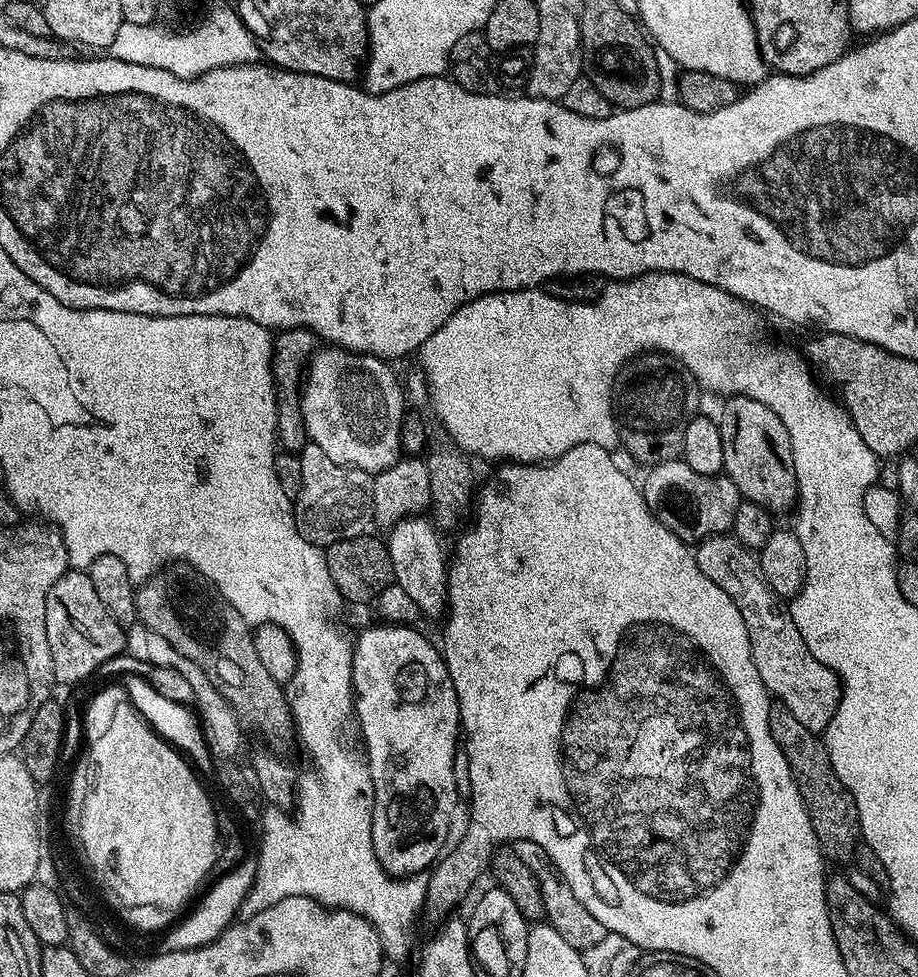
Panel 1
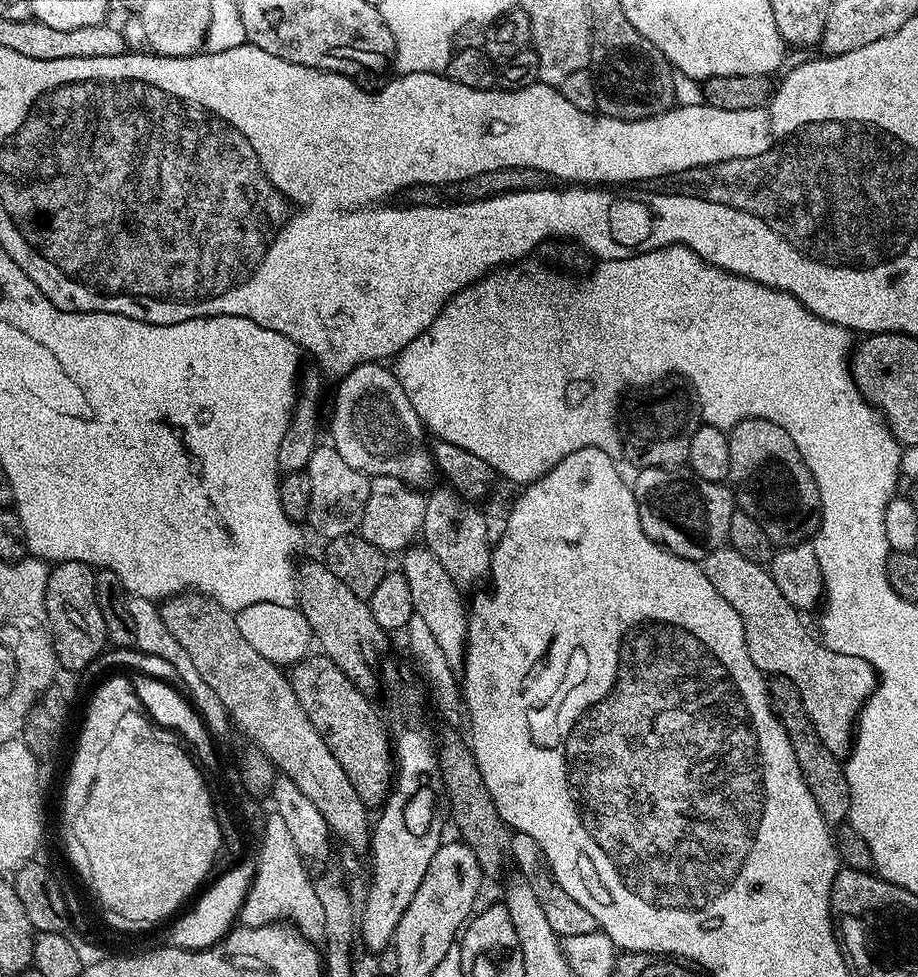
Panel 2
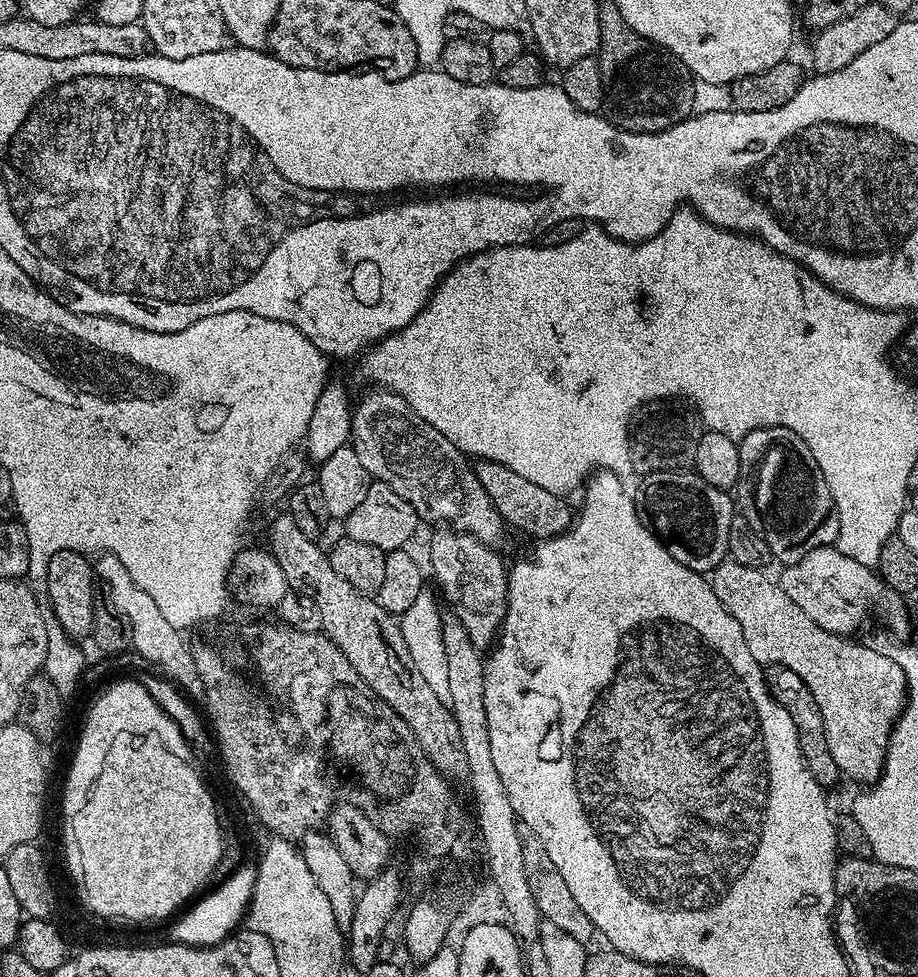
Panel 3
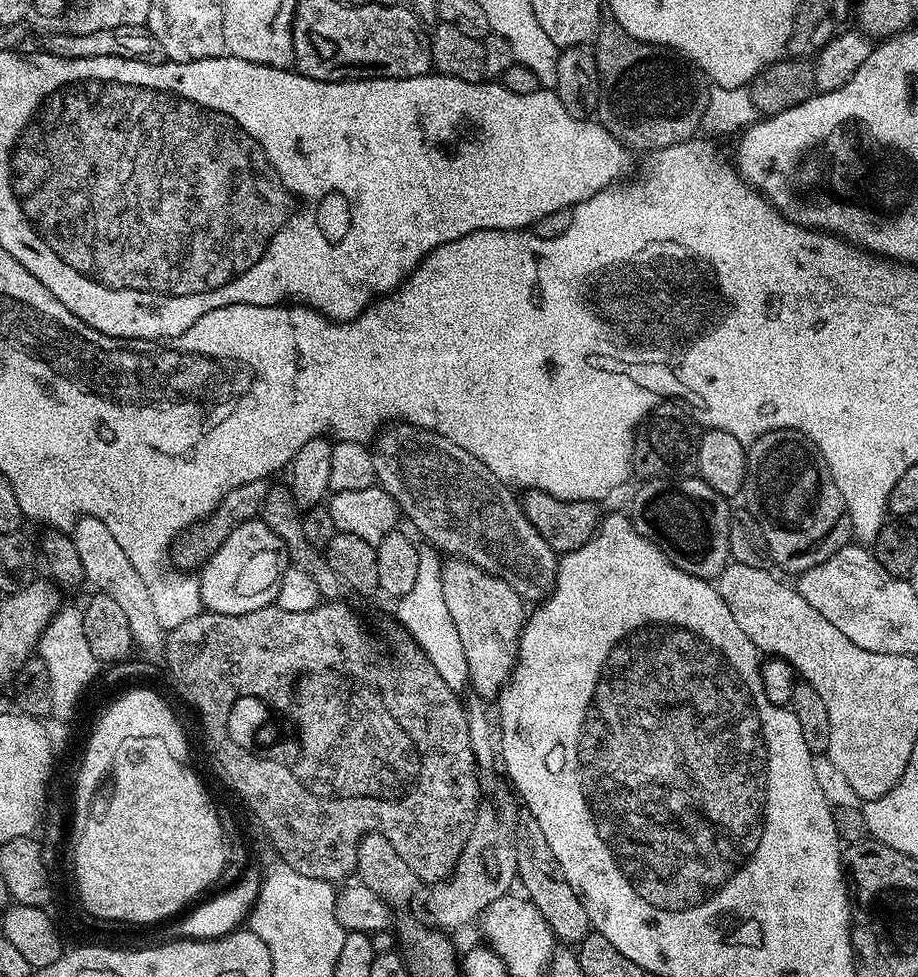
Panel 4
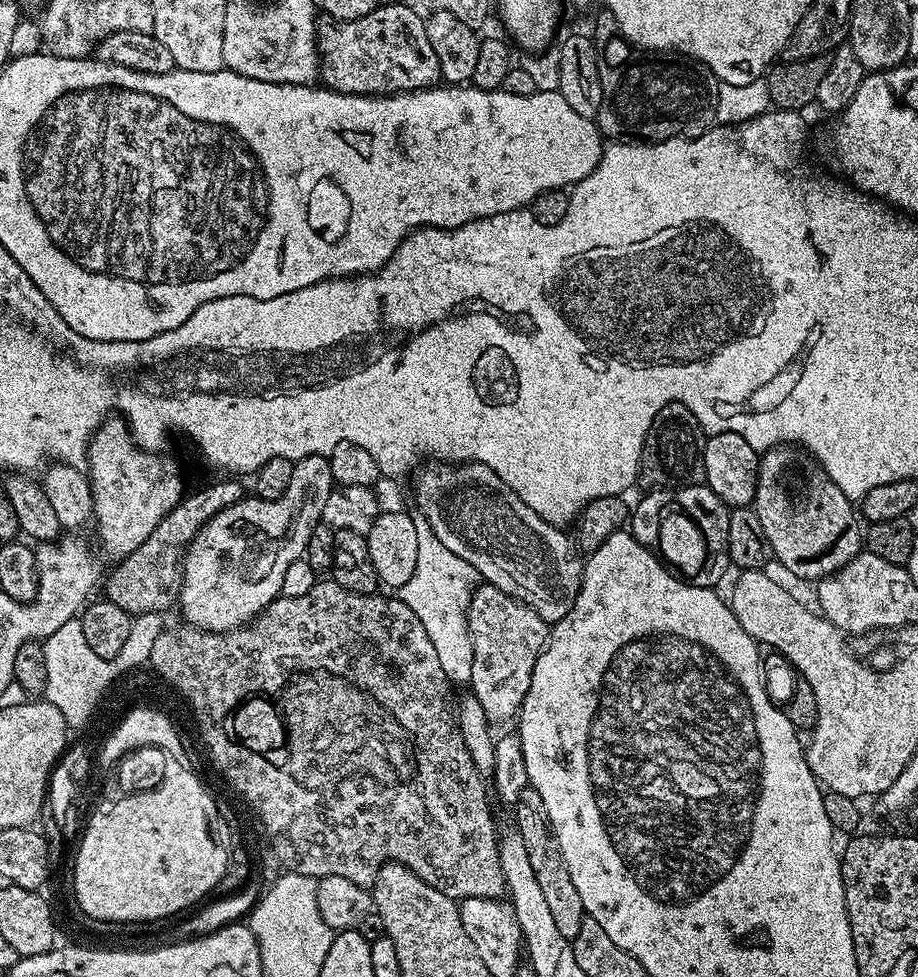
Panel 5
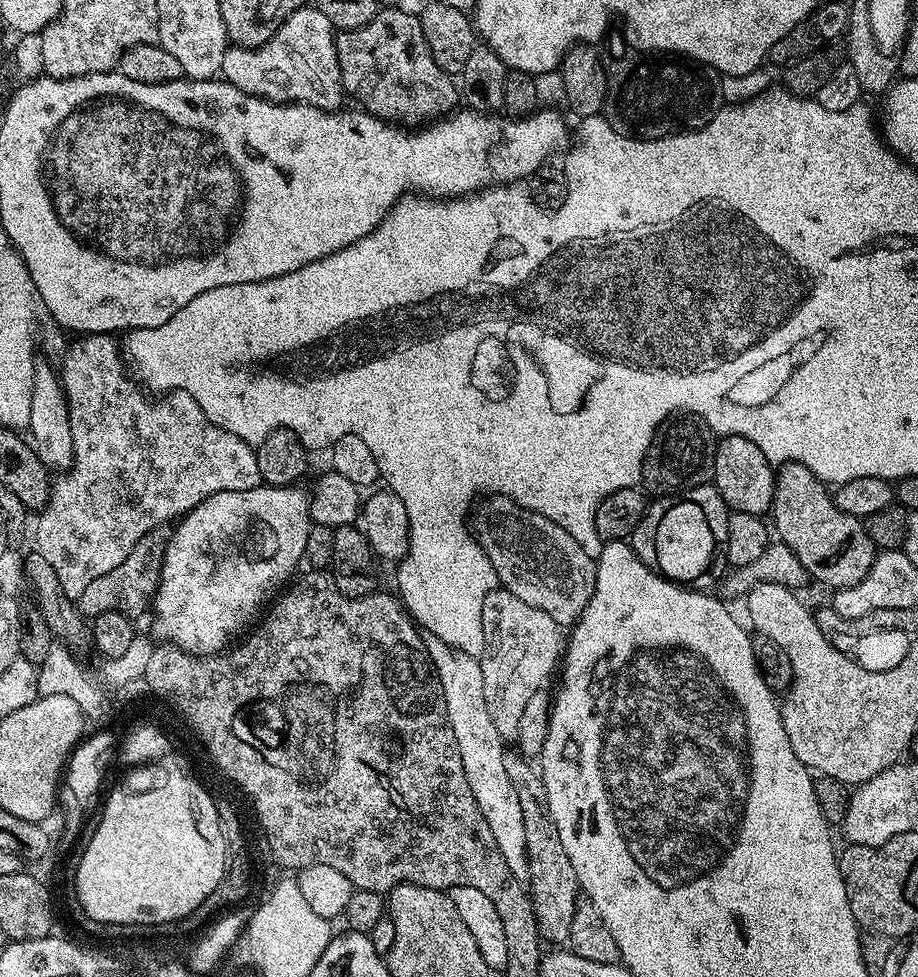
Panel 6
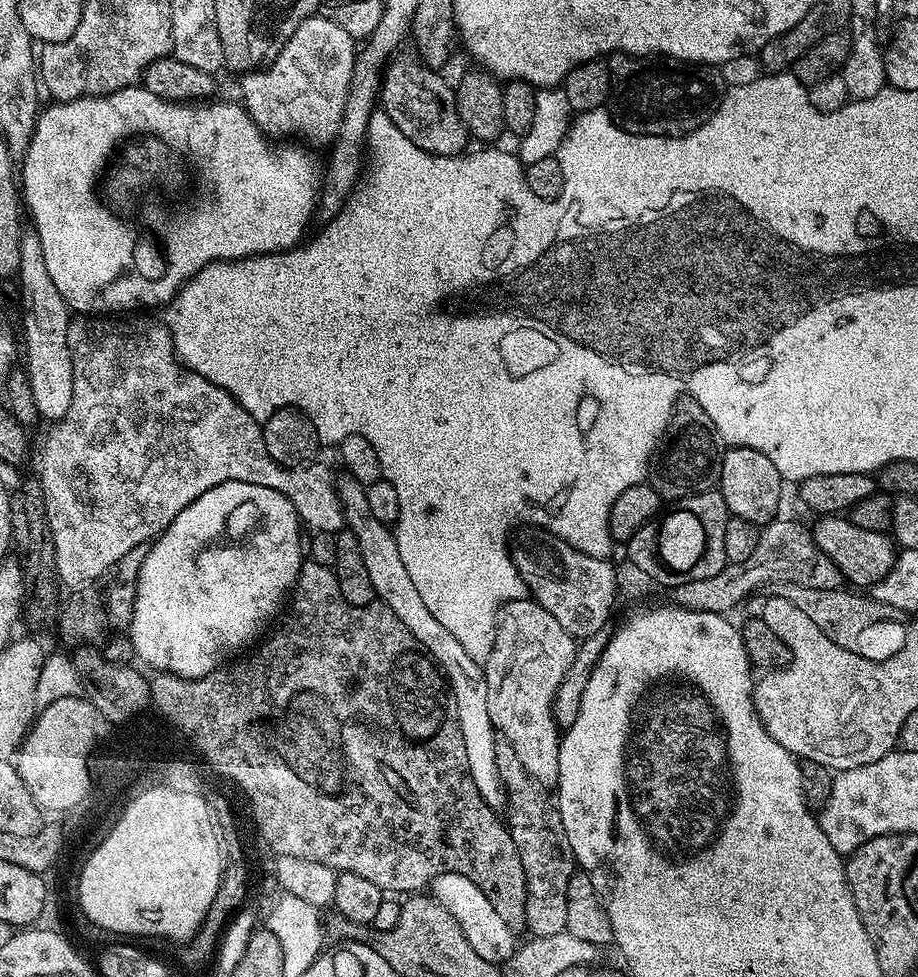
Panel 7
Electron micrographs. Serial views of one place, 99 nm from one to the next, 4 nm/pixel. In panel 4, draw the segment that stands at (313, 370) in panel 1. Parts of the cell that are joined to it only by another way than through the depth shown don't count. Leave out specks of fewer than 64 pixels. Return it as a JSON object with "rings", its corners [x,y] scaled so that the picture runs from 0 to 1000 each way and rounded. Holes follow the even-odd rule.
{"rings":[[[439,432],[428,433],[424,438],[427,439],[424,442],[422,440],[415,441],[407,450],[405,468],[407,469],[407,481],[410,482],[410,495],[423,503],[425,510],[429,510],[429,514],[436,519],[437,525],[443,531],[446,528],[449,531],[450,538],[466,552],[463,554],[469,560],[478,563],[480,566],[487,567],[489,570],[511,573],[514,577],[533,585],[535,590],[547,592],[547,596],[554,598],[566,609],[566,613],[572,616],[578,616],[578,614],[588,616],[592,615],[593,611],[598,610],[601,607],[601,602],[606,599],[608,566],[596,557],[595,552],[578,536],[577,531],[574,530],[568,520],[568,513],[564,511],[563,505],[550,492],[541,489],[528,475],[521,473],[521,469],[516,469],[516,465],[502,464],[500,466],[501,471],[492,471],[490,466],[496,465],[498,458],[495,452],[490,452],[490,448],[481,448],[481,444]]]}

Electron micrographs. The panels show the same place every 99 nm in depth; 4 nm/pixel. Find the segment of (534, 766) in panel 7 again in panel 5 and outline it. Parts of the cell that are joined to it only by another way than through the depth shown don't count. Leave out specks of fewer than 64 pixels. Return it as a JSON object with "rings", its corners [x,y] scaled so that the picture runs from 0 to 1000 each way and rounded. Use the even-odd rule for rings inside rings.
{"rings":[[[524,597],[515,606],[510,617],[510,648],[516,661],[516,678],[514,679],[513,711],[525,723],[533,739],[553,737],[565,730],[569,719],[573,714],[573,706],[577,706],[577,694],[582,690],[582,678],[598,654],[599,643],[594,639],[581,622],[562,614],[556,608],[542,604],[536,598]]]}

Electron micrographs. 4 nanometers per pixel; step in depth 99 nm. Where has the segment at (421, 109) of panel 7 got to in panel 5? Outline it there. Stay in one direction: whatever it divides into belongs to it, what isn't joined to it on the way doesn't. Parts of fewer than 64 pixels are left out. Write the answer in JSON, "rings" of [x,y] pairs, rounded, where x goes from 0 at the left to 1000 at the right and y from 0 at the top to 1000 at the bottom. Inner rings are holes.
{"rings":[[[415,3],[399,18],[389,20],[363,20],[349,18],[344,23],[344,54],[349,56],[347,81],[352,89],[364,94],[376,94],[387,98],[422,98],[432,94],[453,94],[480,85],[477,55],[468,47],[464,35],[464,20],[440,4]]]}

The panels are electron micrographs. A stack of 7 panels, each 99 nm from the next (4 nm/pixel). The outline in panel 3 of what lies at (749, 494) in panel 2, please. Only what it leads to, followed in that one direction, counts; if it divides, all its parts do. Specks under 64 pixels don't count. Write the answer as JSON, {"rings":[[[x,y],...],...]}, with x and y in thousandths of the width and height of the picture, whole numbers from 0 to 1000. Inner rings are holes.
{"rings":[[[855,438],[817,440],[804,453],[806,484],[800,512],[805,527],[839,559],[842,574],[857,579],[878,571],[882,563],[910,558],[915,528],[882,456]]]}

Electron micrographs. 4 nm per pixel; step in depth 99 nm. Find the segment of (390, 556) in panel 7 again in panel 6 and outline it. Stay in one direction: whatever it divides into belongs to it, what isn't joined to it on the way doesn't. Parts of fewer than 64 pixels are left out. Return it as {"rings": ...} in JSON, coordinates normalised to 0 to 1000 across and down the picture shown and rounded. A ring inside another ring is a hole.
{"rings":[[[469,649],[462,651],[462,660],[471,675],[475,692],[479,695],[486,731],[495,747],[495,759],[499,759],[499,772],[503,772],[503,788],[508,788],[512,813],[516,813],[516,821],[521,821],[521,829],[525,829],[525,837],[529,837],[529,845],[534,845],[534,854],[538,854],[538,862],[542,862],[542,870],[547,870],[547,878],[551,878],[556,895],[562,901],[574,902],[575,875],[569,824],[564,822],[564,809],[560,809],[556,792],[551,792],[550,754],[542,751],[542,743],[538,743],[534,727],[529,727],[523,677],[520,672],[500,667],[481,657],[481,653]]]}

